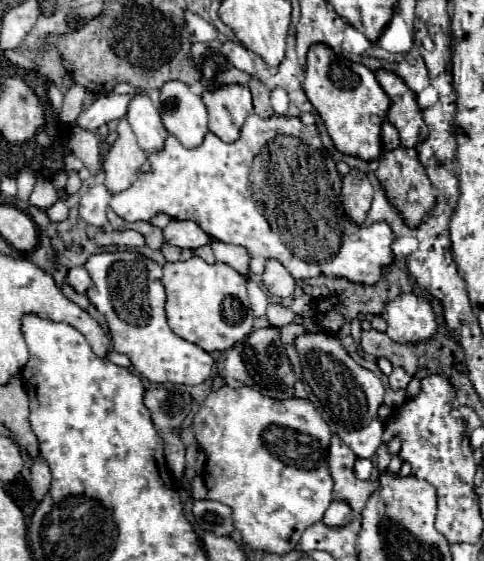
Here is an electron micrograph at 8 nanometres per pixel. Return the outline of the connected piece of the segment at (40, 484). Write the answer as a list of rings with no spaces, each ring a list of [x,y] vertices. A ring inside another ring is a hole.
[[[36,459],[32,463],[32,481],[30,481],[32,495],[36,501],[42,501],[42,497],[50,491],[50,481],[52,481],[52,475],[50,475],[48,463],[42,459]]]

